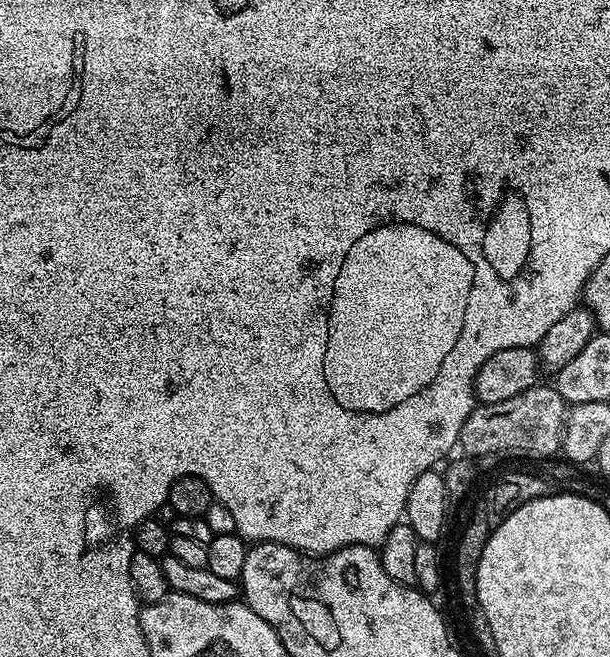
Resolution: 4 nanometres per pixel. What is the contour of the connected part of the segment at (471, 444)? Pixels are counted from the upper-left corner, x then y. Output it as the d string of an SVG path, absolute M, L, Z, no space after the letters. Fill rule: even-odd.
M538 382L530 390L522 390L522 394L514 394L514 398L506 398L506 402L480 404L462 422L459 447L465 457L492 456L495 452L525 452L528 456L552 456L561 451L564 442L564 425L568 419L569 405L566 404L558 390L551 383Z

